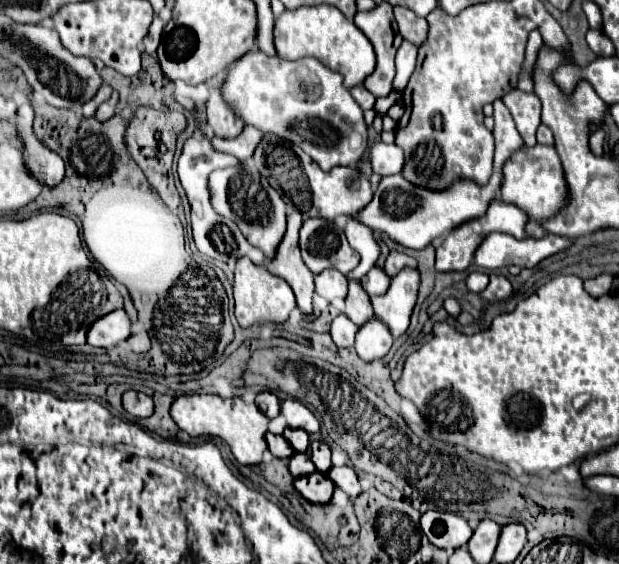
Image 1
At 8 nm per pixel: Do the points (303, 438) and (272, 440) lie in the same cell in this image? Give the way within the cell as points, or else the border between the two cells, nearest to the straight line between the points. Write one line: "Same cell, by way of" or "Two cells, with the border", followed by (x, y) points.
Two cells, with the border (282, 435), (293, 446), (293, 449), (295, 449), (296, 452)

